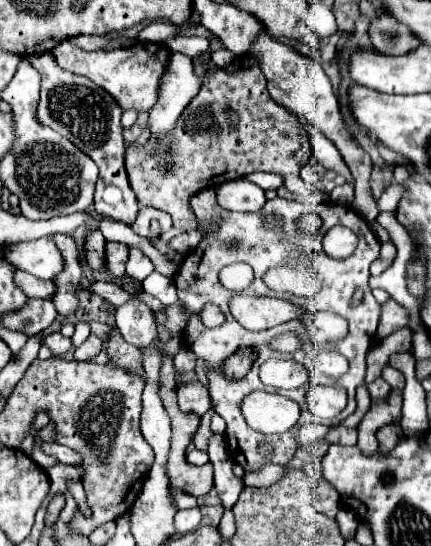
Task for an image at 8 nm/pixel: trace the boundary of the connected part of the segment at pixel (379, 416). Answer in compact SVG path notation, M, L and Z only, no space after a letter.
M393 388L387 402L377 402L369 406L369 410L363 414L363 420L359 422L359 442L357 446L365 452L373 452L377 450L377 440L375 440L375 432L381 428L381 426L387 426L387 424L393 424L393 420L399 416L401 412L401 402L403 402L403 392L399 388Z

